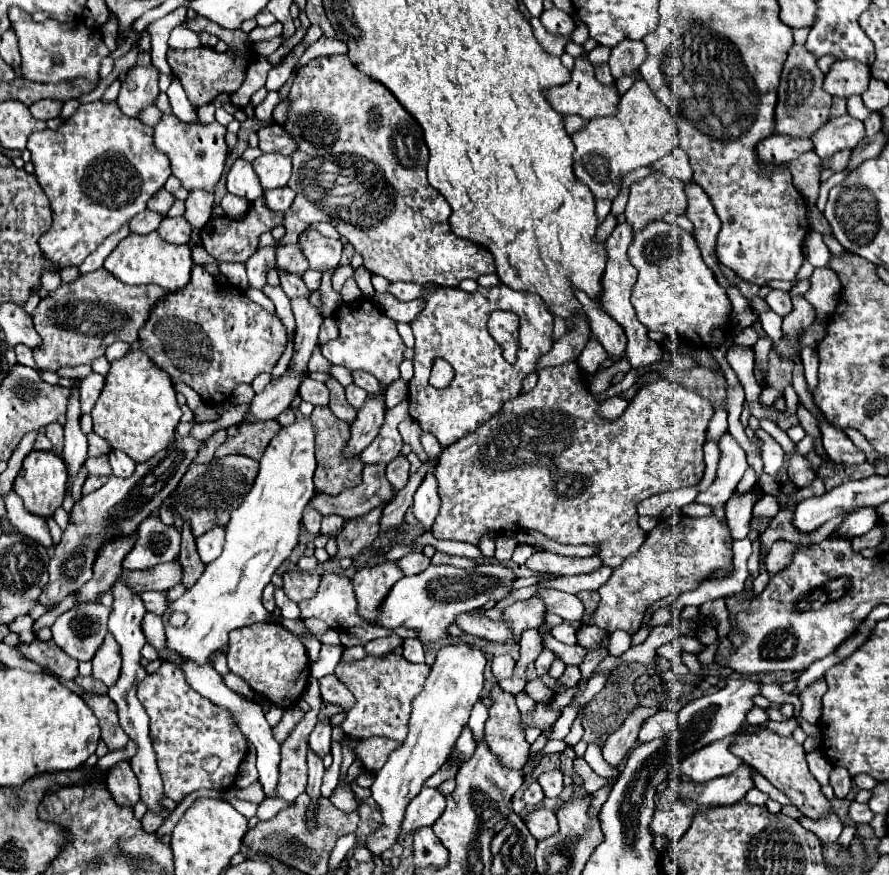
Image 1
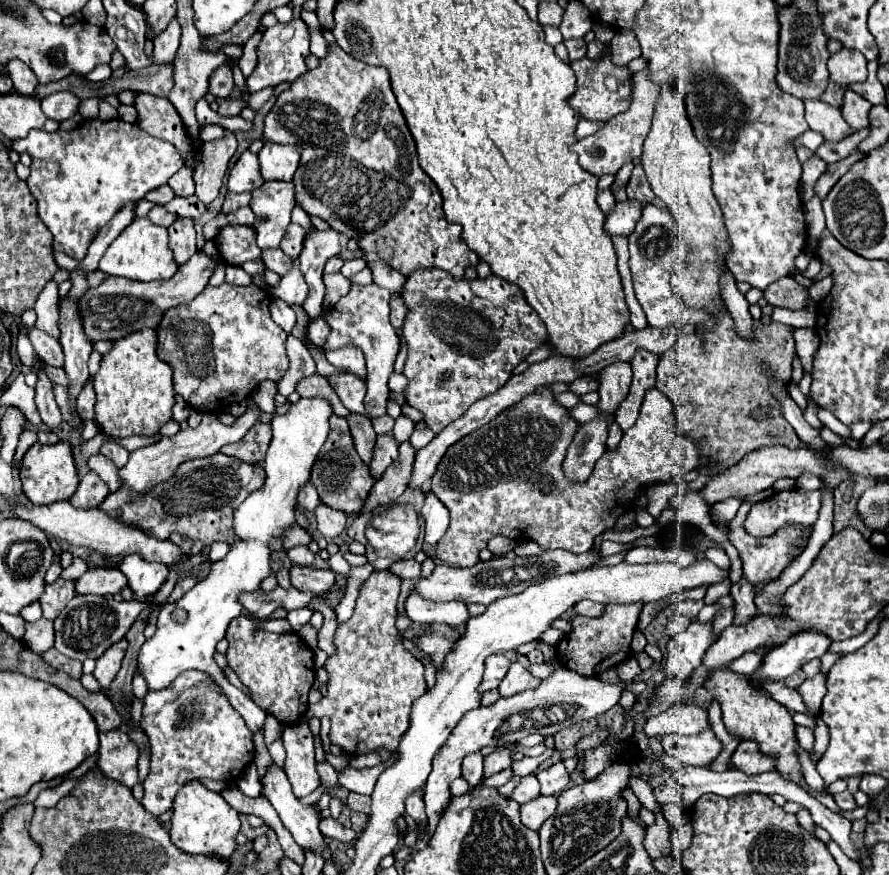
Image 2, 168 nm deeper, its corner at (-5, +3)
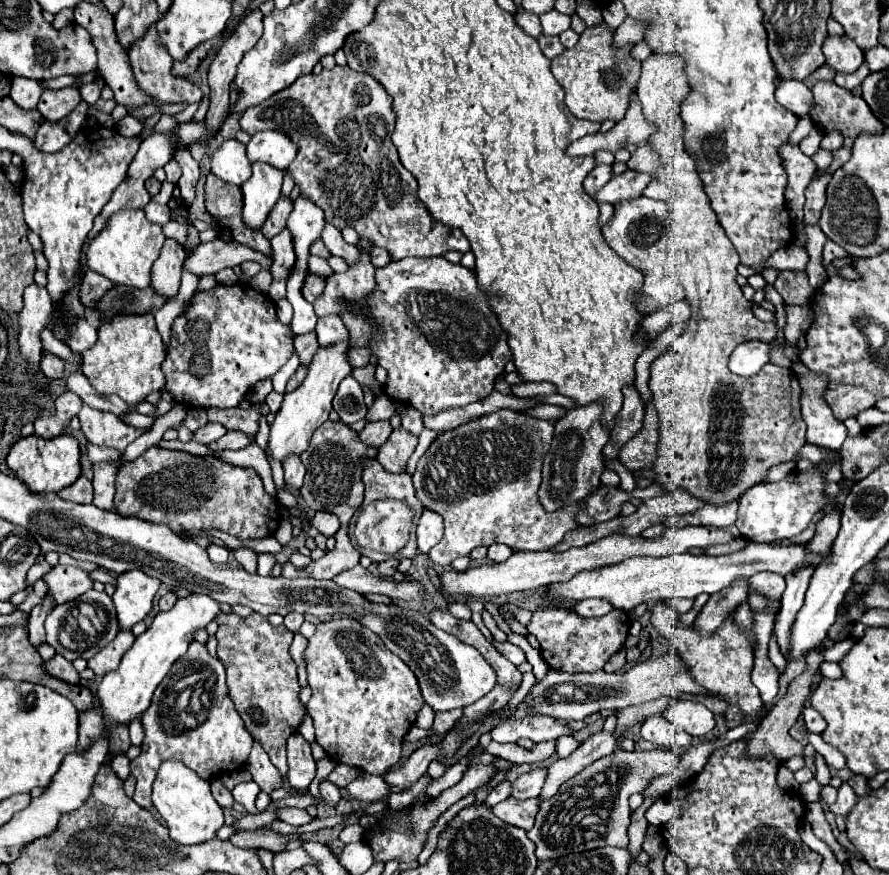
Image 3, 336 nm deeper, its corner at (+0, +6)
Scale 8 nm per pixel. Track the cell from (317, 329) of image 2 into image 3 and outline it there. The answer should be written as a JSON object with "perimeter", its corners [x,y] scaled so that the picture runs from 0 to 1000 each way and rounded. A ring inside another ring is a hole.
{"perimeter":[[[342,381],[342,383],[333,383],[331,385],[331,397],[333,397],[335,406],[337,406],[337,415],[346,417],[360,394],[358,394],[355,381]]]}

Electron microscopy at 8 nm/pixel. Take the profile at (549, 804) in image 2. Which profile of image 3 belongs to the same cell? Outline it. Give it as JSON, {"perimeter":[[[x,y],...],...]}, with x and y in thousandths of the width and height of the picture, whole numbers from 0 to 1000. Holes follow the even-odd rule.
{"perimeter":[[[574,911],[574,913],[556,920],[553,927],[565,938],[569,938],[574,943],[580,943],[580,945],[585,945],[589,950],[596,950],[601,938],[603,938],[603,929],[607,925],[607,918],[610,918],[607,911],[605,913],[603,911],[601,913],[592,913],[592,915],[583,915],[583,913]]]}

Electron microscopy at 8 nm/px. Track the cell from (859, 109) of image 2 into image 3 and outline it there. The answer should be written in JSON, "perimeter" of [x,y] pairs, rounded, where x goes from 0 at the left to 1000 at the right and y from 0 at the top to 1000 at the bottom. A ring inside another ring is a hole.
{"perimeter":[[[929,152],[927,159],[925,159],[925,168],[934,170],[934,173],[940,173],[940,170],[947,168],[947,161],[949,161],[947,152]]]}

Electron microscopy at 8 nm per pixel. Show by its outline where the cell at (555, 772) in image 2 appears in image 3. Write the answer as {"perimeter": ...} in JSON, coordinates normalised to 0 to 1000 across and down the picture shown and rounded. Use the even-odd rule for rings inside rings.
{"perimeter":[[[614,877],[598,879],[598,881],[589,883],[589,886],[585,886],[585,888],[576,895],[576,911],[580,911],[580,913],[605,911],[612,895],[614,895]]]}

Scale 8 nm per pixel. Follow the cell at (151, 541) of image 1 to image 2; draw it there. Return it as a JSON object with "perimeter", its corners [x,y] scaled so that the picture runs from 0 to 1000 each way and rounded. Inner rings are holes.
{"perimeter":[[[143,635],[143,640],[134,645],[134,651],[143,658],[143,670],[156,688],[165,688],[165,681],[172,681],[190,656],[181,645],[165,645],[163,640],[156,640],[156,635]]]}

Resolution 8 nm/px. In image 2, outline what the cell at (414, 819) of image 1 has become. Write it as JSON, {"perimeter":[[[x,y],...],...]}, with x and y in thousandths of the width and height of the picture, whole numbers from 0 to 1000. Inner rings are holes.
{"perimeter":[[[627,763],[600,789],[584,791],[575,798],[561,798],[555,807],[548,807],[548,809],[539,807],[532,814],[525,814],[525,818],[521,818],[521,823],[516,823],[516,827],[510,832],[503,848],[489,862],[487,880],[480,889],[478,923],[480,923],[480,935],[483,935],[485,949],[494,939],[492,928],[507,912],[505,896],[514,887],[519,887],[519,871],[525,862],[539,859],[543,853],[559,853],[559,850],[568,850],[568,848],[582,848],[582,846],[586,846],[595,839],[622,841],[631,832],[638,832],[642,827],[649,827],[649,825],[656,825],[656,823],[663,823],[663,821],[669,821],[669,818],[683,814],[685,809],[690,809],[699,800],[699,793],[703,789],[719,795],[726,789],[726,779],[712,777],[712,779],[685,782],[685,779],[678,779],[676,775],[672,775],[672,773],[656,775],[656,773],[651,773],[651,770],[647,770],[638,763]]]}

